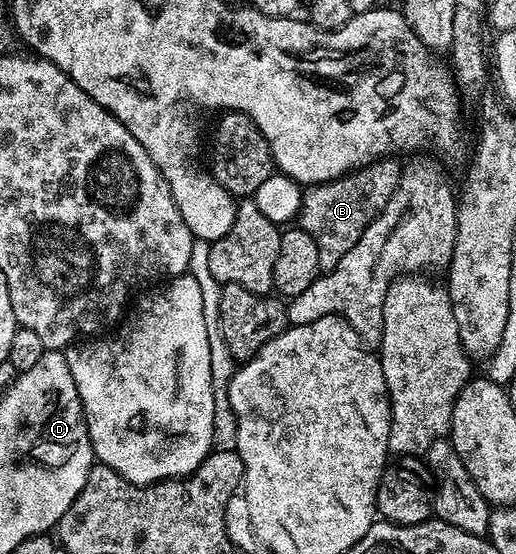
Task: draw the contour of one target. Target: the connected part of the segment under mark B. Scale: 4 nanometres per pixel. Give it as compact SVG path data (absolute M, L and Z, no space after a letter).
M397 157L376 159L343 177L304 188L299 226L302 231L311 233L311 241L315 241L315 249L319 249L319 269L322 273L335 269L340 259L355 246L355 241L363 237L367 225L383 213L387 201L391 201L399 185L402 166L402 160Z

